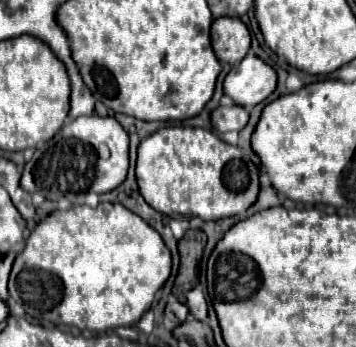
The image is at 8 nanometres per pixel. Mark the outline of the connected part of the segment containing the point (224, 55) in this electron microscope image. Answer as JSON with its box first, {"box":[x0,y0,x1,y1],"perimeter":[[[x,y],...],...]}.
{"box":[210,17,250,69],"perimeter":[[[216,17],[210,27],[210,43],[221,67],[229,64],[231,69],[250,49],[250,33],[240,19]]]}

